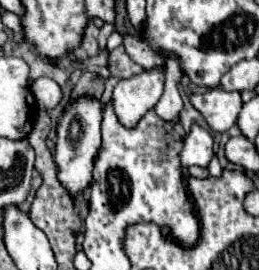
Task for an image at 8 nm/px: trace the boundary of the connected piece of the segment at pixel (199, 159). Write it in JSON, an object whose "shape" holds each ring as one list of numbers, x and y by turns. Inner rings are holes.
{"shape":[[192,124,190,132,184,138,184,150,180,154,182,166,198,164,198,166,206,168,214,154,212,146,214,146,214,140,212,140,210,132,206,128,202,128,200,124]]}

